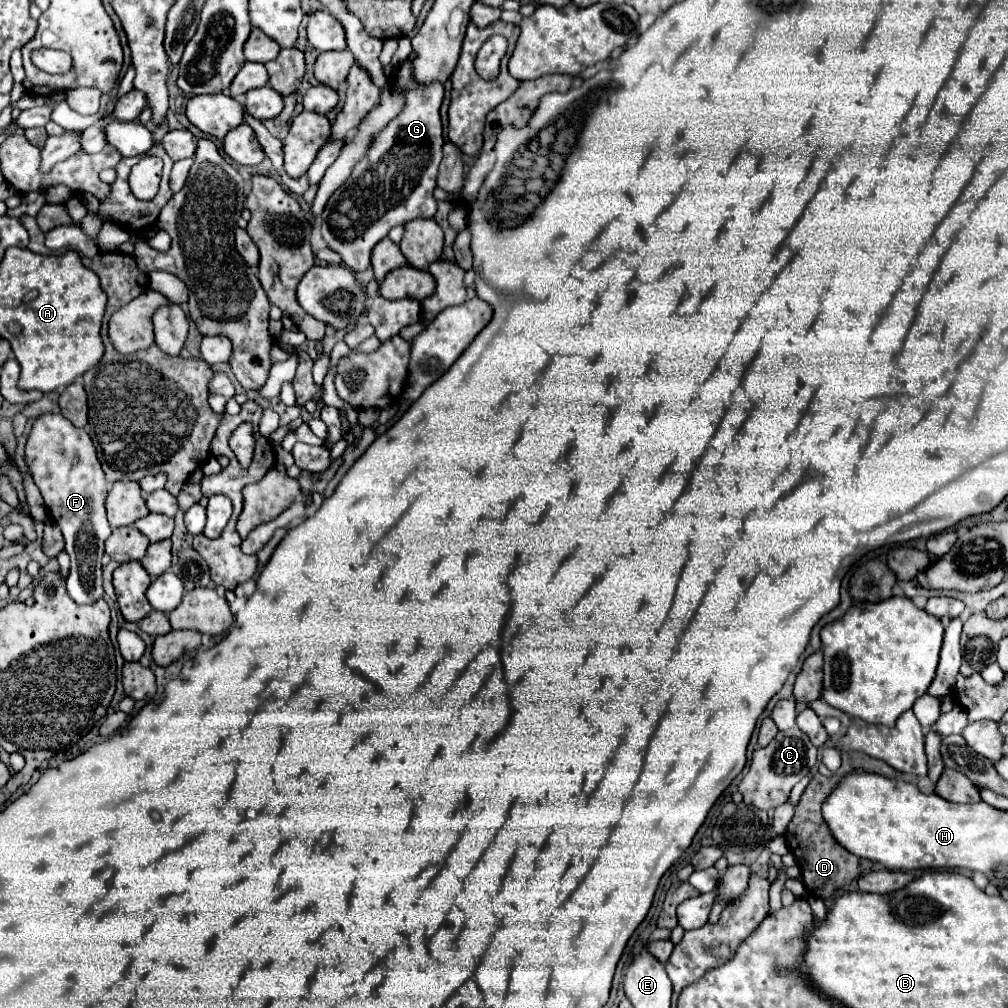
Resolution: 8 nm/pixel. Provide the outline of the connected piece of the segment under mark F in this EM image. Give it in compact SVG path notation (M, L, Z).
M42 414L36 418L26 444L26 462L32 470L34 482L44 498L50 516L60 526L66 552L72 568L66 580L66 590L76 604L94 604L104 596L102 588L102 556L104 542L112 534L106 520L106 494L102 464L96 456L96 448L86 430L72 426L62 414Z

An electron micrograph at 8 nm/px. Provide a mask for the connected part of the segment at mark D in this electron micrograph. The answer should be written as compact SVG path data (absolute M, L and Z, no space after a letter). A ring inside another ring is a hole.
M848 752L842 754L842 766L838 768L838 772L834 772L832 778L826 778L826 780L810 780L810 784L806 786L796 810L794 810L794 816L788 824L788 830L786 830L786 840L788 840L788 846L790 846L790 852L796 854L798 858L798 864L802 868L802 878L804 878L804 884L808 888L808 894L814 896L814 898L822 898L822 900L828 900L834 896L834 892L846 884L850 884L854 878L858 878L864 870L870 868L870 862L868 860L862 860L858 856L852 856L850 852L844 852L844 848L832 838L822 814L820 814L820 808L822 808L822 802L828 798L828 794L834 790L834 786L842 780L842 776L850 770L866 770L866 772L874 772L874 774L882 774L886 778L896 778L898 772L892 770L892 766L888 766L886 762L882 760L876 760L872 756L866 756L862 752L856 752L856 756L850 756Z

